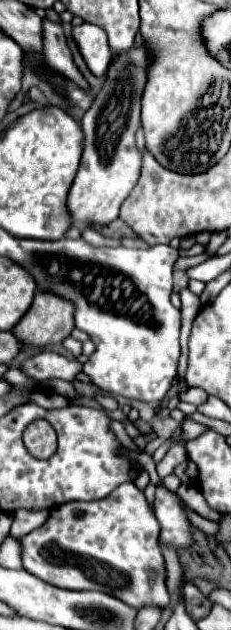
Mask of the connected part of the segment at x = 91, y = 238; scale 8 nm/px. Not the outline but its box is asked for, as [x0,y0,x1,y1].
[83,229,121,247]

